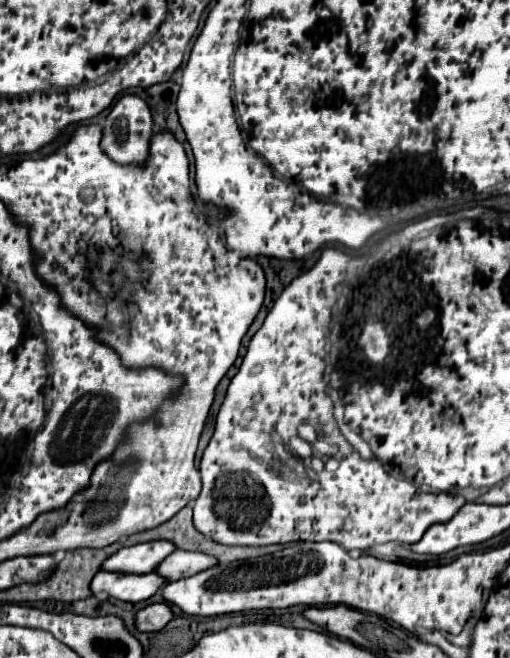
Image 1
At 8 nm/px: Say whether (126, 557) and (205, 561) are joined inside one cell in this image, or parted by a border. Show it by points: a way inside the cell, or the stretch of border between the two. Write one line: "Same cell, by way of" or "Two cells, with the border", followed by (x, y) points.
Two cells, with the border (156, 572), (159, 564), (169, 554), (175, 552), (176, 549)

